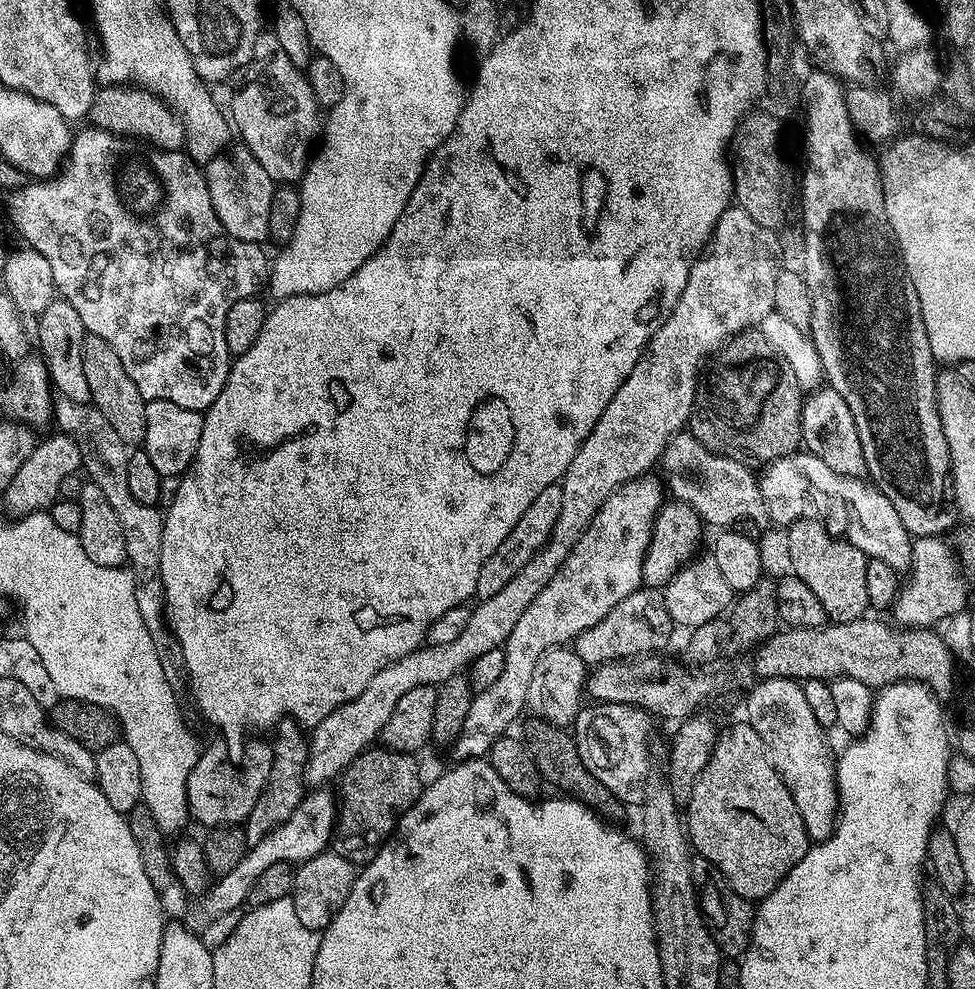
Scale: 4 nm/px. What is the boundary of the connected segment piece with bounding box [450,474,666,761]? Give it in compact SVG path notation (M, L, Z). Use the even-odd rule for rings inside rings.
M645 474L626 482L602 502L598 514L594 514L590 526L572 547L558 574L554 574L546 590L526 606L526 614L518 618L514 630L510 630L510 638L502 645L506 663L498 682L472 697L470 714L466 714L462 730L450 748L457 761L487 757L496 739L511 729L508 727L519 718L520 711L525 711L534 666L538 666L538 658L542 658L544 652L574 641L576 636L606 617L618 602L642 587L652 525L666 503L665 485L654 477Z

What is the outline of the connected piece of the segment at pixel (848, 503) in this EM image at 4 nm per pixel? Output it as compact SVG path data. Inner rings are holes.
M807 450L775 460L759 473L758 479L771 523L784 524L783 526L795 524L805 515L804 492L821 492L832 500L844 503L844 508L848 511L846 539L849 544L862 550L869 560L881 560L886 562L886 566L897 570L907 569L912 564L913 536L906 530L906 526L902 526L902 518L898 518L898 510L894 510L890 498L886 498L886 494L879 492L867 479L838 474L830 470L830 466L822 462L822 458Z

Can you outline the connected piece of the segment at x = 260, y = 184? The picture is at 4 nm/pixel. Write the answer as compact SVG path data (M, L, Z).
M241 151L240 157L228 155L215 156L203 169L210 202L214 202L214 210L222 226L233 238L255 244L263 241L268 234L268 215L274 182L248 151Z

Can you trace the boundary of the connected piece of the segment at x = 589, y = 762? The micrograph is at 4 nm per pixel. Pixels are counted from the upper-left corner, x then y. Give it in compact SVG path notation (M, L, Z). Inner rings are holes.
M592 702L581 707L576 716L574 735L586 770L590 770L590 774L594 774L594 778L598 778L598 782L625 806L640 806L648 799L652 760L648 757L647 736L652 732L652 723L653 717L635 704Z

